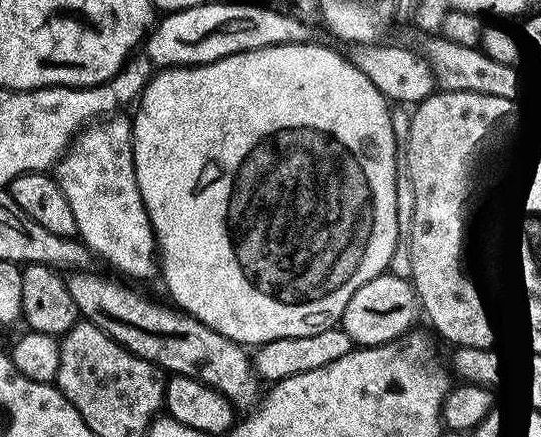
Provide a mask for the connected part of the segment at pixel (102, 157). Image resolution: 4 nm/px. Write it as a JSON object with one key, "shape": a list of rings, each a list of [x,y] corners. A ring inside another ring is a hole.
{"shape":[[[113,114],[82,128],[70,144],[69,151],[57,161],[55,179],[63,194],[67,194],[67,202],[71,202],[71,211],[75,213],[77,223],[77,236],[82,244],[87,245],[90,253],[97,255],[98,252],[111,267],[122,272],[122,277],[147,279],[149,271],[152,268],[154,271],[158,250],[145,203],[139,194],[139,182],[135,178],[133,125],[130,117],[125,117],[125,114]]]}

